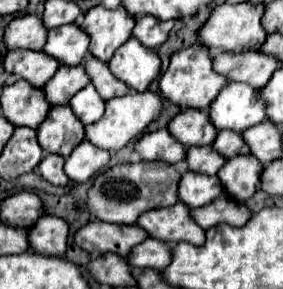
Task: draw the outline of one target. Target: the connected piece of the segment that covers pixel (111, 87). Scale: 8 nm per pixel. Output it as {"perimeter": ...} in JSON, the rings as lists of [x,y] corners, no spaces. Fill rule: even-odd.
{"perimeter":[[[88,55],[88,57],[86,57],[84,67],[86,67],[86,73],[90,75],[94,87],[100,91],[100,95],[102,95],[106,101],[112,99],[112,97],[122,97],[122,95],[130,93],[130,87],[128,87],[124,81],[120,81],[120,79],[116,79],[116,77],[112,75],[108,63],[96,59],[94,55]]]}

